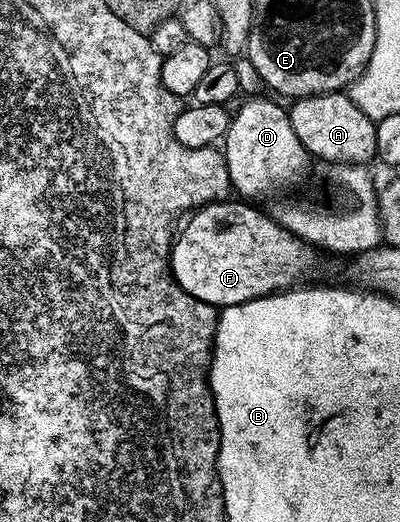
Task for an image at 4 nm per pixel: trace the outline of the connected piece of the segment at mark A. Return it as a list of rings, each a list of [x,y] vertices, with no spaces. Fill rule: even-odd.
[[[347,91],[301,96],[288,108],[290,126],[309,157],[330,160],[334,166],[364,166],[376,160],[376,121],[362,114]]]

